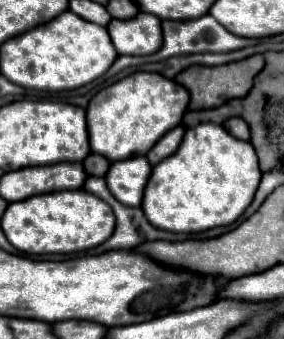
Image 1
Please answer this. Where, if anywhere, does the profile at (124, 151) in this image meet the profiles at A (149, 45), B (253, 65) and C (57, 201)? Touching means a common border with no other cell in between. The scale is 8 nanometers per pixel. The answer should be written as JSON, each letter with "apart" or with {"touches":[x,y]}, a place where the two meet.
{"A":"apart","B":{"touches":[186,88]},"C":"apart"}

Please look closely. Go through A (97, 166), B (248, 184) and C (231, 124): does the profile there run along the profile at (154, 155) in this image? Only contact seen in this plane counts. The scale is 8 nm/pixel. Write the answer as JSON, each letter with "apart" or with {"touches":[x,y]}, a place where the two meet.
{"A":"apart","B":{"touches":[173,152]},"C":"apart"}

